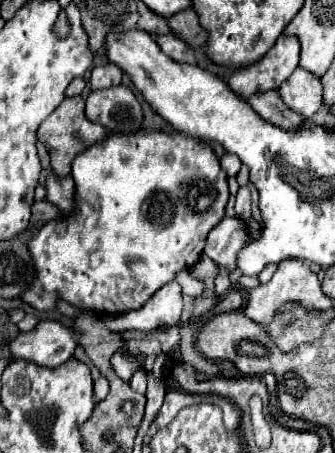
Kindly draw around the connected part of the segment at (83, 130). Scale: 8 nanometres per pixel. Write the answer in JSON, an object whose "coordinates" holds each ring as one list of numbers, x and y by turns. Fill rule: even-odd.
{"coordinates":[[73,96,73,98,65,98,63,104,59,104,59,108,55,108,55,112,47,116,47,120,43,120,37,136,51,154,51,168,59,176,69,176,73,158,81,154,87,146,95,144,97,140,103,140,107,136,107,130,95,122,89,122,85,116,85,100,81,96]]}

